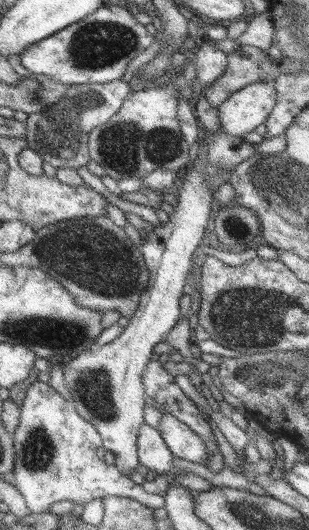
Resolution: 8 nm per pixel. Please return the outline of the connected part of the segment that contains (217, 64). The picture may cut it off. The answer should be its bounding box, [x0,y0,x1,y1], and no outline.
[195,40,227,89]

